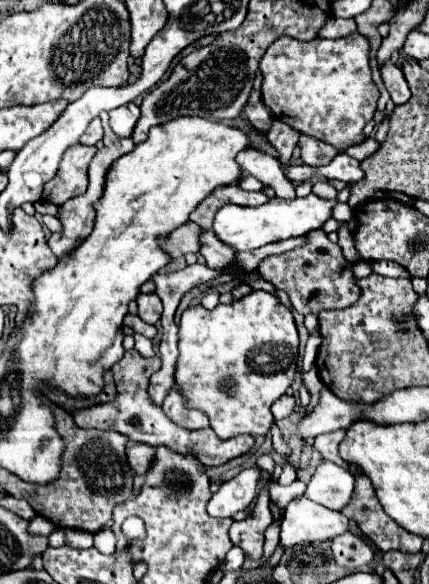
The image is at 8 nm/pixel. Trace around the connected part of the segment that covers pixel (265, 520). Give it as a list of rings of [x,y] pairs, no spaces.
[[[260,489],[254,501],[254,511],[230,527],[230,539],[236,547],[240,547],[244,553],[248,553],[254,561],[262,557],[262,545],[264,545],[264,531],[272,523],[272,513],[268,509],[270,493],[268,489]]]

